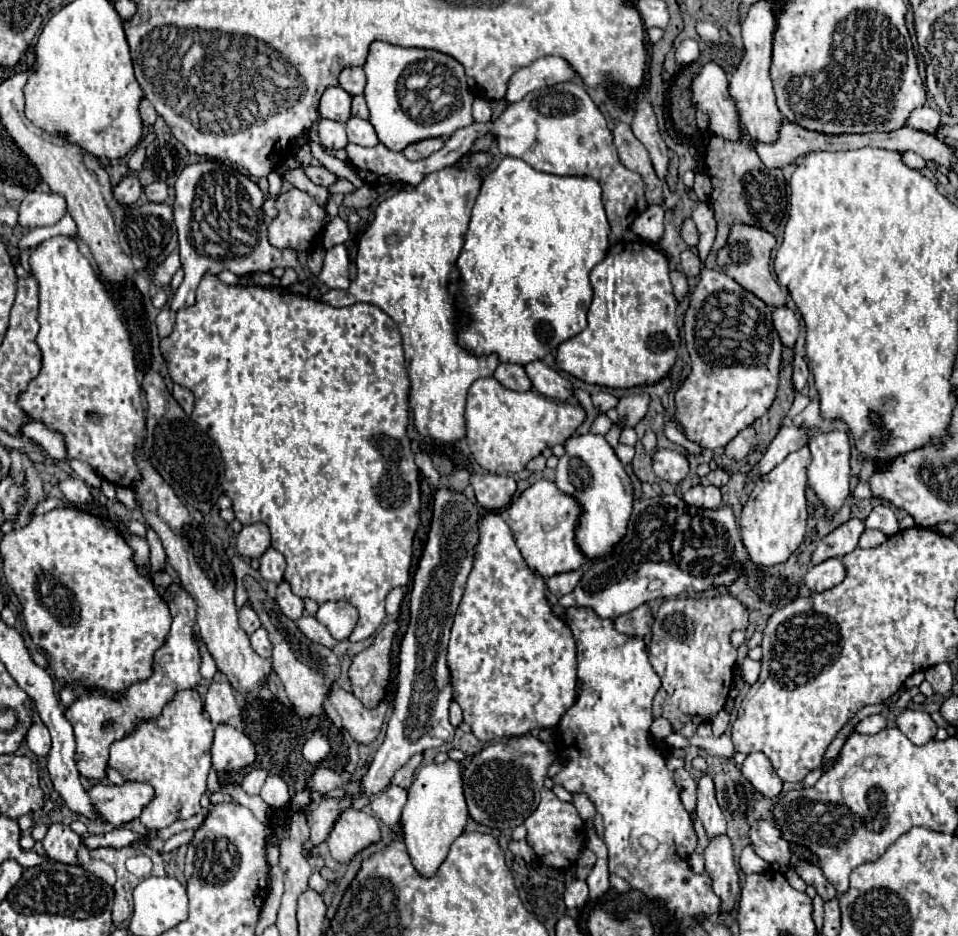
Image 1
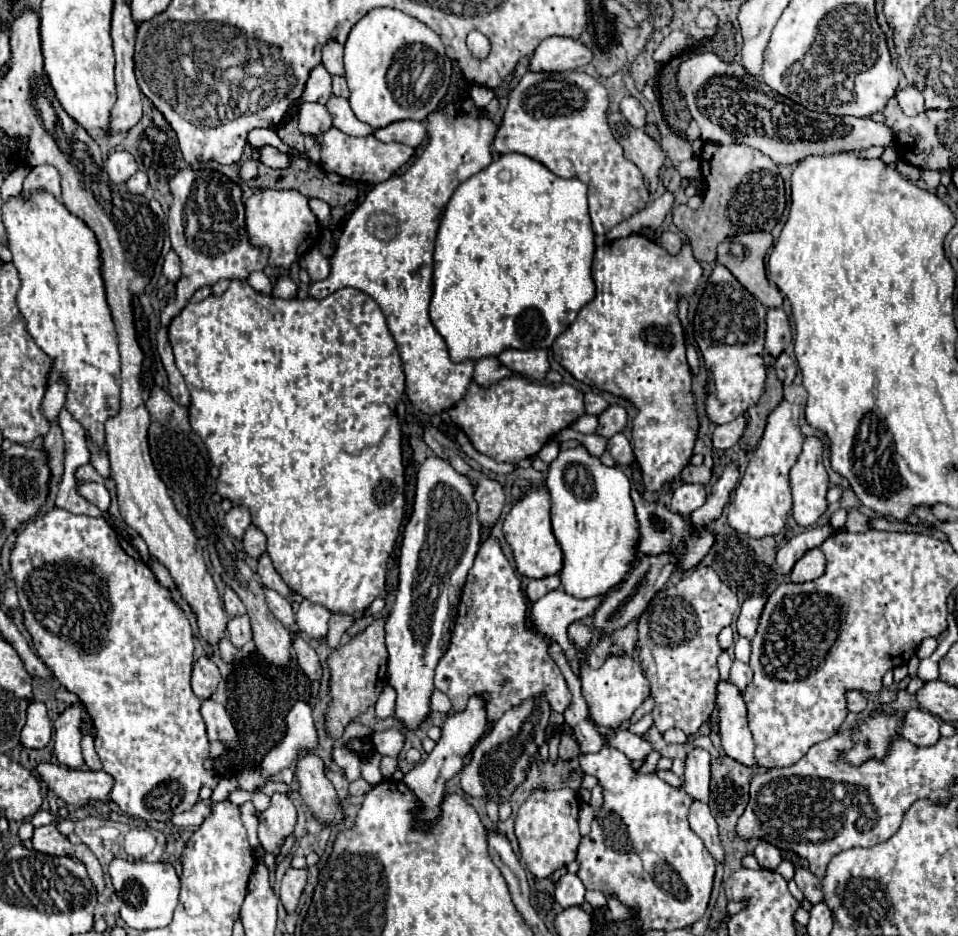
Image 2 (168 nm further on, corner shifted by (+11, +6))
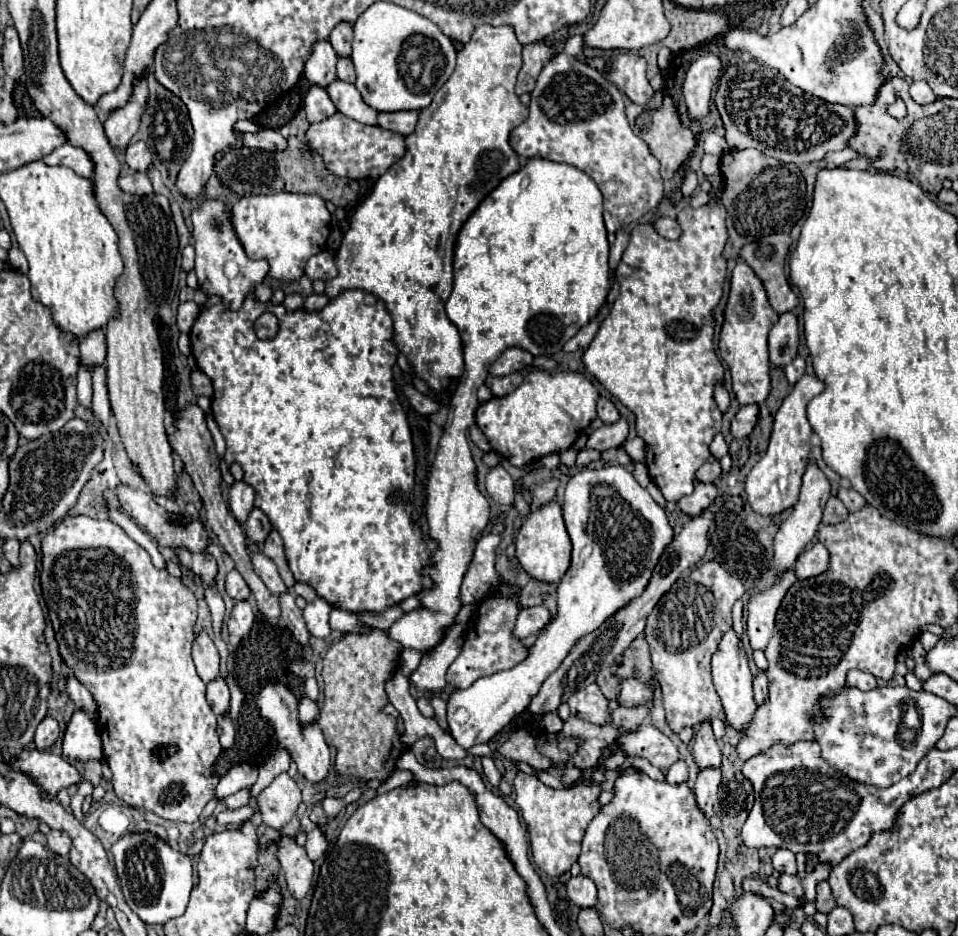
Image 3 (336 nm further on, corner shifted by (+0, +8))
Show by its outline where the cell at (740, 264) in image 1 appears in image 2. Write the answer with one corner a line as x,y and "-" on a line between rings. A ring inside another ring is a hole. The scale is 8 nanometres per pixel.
756,231
756,233
742,233
736,237
728,237
718,245
718,255
716,255
716,263
724,265
726,269
730,269
730,273
766,307
782,307
782,295
770,287
768,279
766,279
766,271
764,271
764,255
766,251
772,247
772,235
766,231
-
734,245
740,247
740,253
734,251

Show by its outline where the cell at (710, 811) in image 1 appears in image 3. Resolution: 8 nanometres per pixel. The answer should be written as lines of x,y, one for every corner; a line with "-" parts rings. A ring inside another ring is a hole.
703,721
695,735
693,757
699,767
719,767
721,765
721,749
719,749
719,743
713,735
709,721

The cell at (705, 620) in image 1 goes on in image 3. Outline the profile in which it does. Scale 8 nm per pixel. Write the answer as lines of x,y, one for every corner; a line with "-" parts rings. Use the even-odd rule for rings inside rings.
709,561
681,575
673,583
673,587
659,599
659,603
647,617
645,639
651,647
655,679
659,681
663,691
663,707
667,713
667,721
675,733
679,733
687,725
695,727
705,719
719,717
719,713
723,711
721,699
711,681
711,655
717,649
721,635
731,629
731,607
739,597
743,597
743,593
745,593
745,587
741,579
737,579
737,575
731,575
729,571
725,571
717,561

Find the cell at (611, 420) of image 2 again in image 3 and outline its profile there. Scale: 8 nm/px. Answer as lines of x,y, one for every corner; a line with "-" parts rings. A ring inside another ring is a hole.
621,417
617,423
603,425
597,431
593,431
587,439
587,449
607,451
613,447
621,447
627,439
627,433
629,433
629,425
627,425
625,417

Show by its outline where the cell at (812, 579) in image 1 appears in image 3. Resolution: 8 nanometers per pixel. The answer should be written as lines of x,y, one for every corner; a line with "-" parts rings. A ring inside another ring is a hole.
815,543
797,557
793,571
797,579
809,579
827,571
827,567
829,567
829,551
823,543

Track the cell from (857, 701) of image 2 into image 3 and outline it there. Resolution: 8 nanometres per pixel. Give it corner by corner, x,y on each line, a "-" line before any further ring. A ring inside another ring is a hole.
851,669
847,673
847,683
853,687
861,687
861,691
869,691
869,689
877,687
877,679
871,673
859,671
859,669

